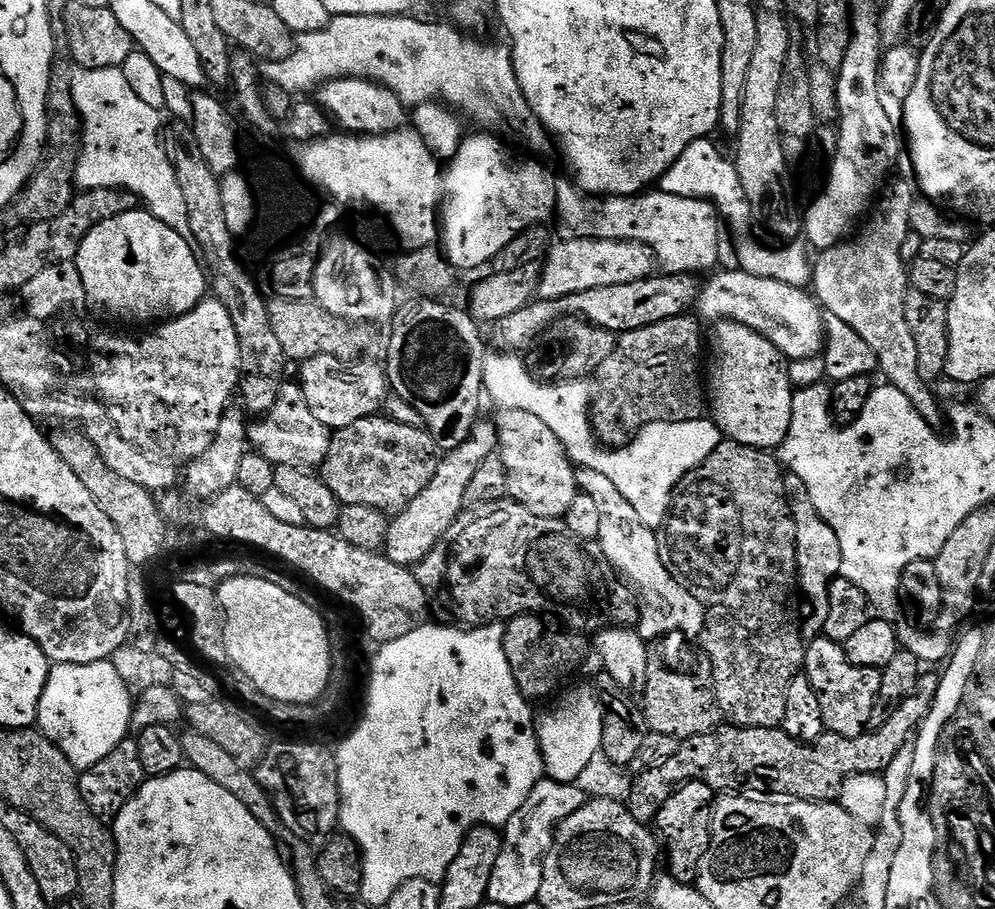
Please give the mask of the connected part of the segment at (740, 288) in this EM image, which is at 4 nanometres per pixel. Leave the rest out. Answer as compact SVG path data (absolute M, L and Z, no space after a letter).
M739 268L719 272L720 274L703 283L697 296L696 310L705 321L734 320L750 326L756 332L761 332L767 340L774 342L774 346L778 346L778 350L789 361L819 357L823 353L826 343L826 316L820 301L811 291L752 276Z

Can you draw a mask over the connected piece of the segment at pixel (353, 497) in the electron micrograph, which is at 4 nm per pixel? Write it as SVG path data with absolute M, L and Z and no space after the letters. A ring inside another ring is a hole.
M377 414L362 418L362 422L354 422L354 426L337 428L332 432L330 450L318 475L328 483L341 505L370 506L385 514L395 514L408 508L410 502L430 486L430 478L434 478L441 459L434 438L427 430L394 422L386 414Z

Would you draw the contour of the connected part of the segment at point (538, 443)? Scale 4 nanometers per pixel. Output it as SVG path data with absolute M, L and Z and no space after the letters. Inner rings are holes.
M503 410L500 417L495 417L496 443L498 445L498 455L500 461L506 466L508 475L508 496L516 499L515 503L519 507L530 510L542 518L554 518L555 520L567 517L570 506L574 506L574 498L578 495L576 487L577 469L568 458L568 452L558 442L558 434L542 422L542 418L535 417L534 414L526 414L524 410Z

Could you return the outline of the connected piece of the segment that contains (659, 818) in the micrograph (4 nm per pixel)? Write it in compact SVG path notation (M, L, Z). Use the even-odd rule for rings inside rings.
M690 780L686 784L681 784L673 792L666 806L662 806L662 810L656 816L655 831L662 841L663 851L664 848L668 851L667 871L680 884L695 885L697 883L700 864L712 841L712 813L717 799L716 789L697 780Z

